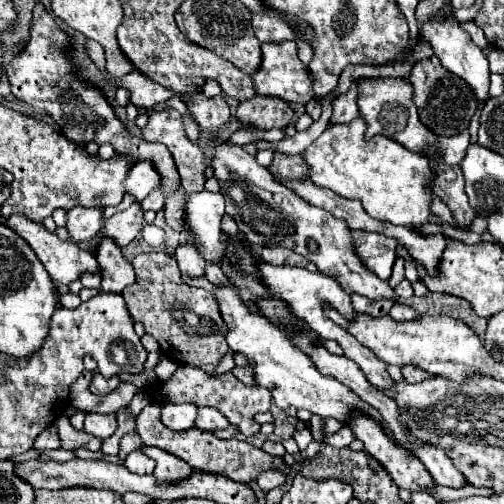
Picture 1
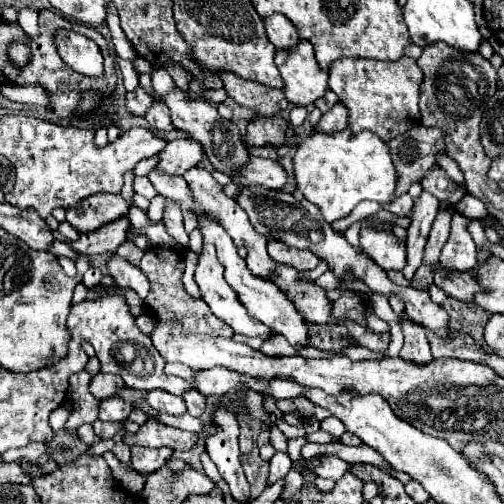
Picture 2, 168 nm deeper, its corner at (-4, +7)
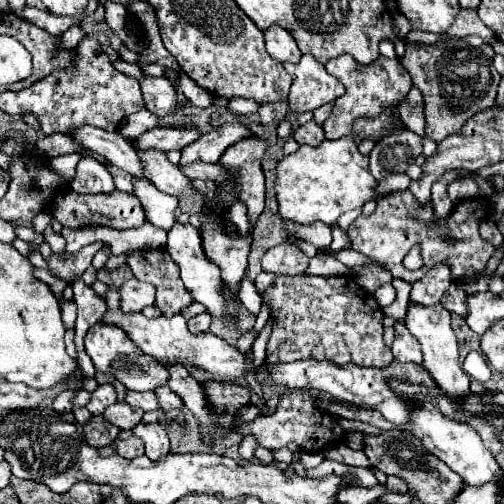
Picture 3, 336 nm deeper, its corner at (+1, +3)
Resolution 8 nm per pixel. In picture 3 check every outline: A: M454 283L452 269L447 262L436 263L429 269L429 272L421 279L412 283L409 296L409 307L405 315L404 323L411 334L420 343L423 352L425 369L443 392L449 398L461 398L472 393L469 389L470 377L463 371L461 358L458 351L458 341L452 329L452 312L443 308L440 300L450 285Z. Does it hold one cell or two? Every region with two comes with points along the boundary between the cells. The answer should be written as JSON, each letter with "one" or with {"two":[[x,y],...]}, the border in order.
{"A":{"two":[[409,302],[415,301],[425,305],[439,302]]}}

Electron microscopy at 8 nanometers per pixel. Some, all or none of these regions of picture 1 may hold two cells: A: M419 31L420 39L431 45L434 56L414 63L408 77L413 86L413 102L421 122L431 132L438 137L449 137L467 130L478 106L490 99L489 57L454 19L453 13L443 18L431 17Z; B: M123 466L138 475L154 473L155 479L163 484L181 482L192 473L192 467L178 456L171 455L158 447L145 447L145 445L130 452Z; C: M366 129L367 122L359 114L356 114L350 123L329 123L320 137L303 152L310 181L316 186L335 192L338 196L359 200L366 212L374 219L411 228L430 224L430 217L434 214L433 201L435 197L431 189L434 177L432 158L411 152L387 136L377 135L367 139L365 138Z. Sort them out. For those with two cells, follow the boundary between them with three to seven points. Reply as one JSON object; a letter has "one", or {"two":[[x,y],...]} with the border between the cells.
{"A":{"two":[[435,54],[443,67],[466,84],[479,104]]},"B":{"two":[[137,450],[148,455],[156,462],[154,473]]},"C":"one"}

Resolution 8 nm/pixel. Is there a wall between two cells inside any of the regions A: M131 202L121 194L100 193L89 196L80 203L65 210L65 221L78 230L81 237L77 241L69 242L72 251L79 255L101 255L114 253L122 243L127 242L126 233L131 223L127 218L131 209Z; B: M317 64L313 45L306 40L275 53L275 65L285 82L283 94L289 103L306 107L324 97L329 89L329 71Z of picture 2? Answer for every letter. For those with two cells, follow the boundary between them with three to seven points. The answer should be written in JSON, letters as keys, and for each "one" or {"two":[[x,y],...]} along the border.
{"A":{"two":[[126,217],[121,216],[102,224],[98,228],[81,234]]},"B":"one"}

